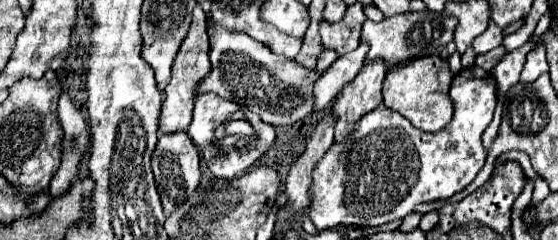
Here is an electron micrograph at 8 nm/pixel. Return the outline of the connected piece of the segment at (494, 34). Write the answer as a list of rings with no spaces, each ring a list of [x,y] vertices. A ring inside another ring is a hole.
[[[490,21],[486,33],[482,33],[480,37],[474,39],[472,43],[472,49],[476,55],[482,55],[482,53],[488,53],[492,51],[494,47],[498,47],[502,43],[502,29],[498,25],[494,25],[494,21]]]

